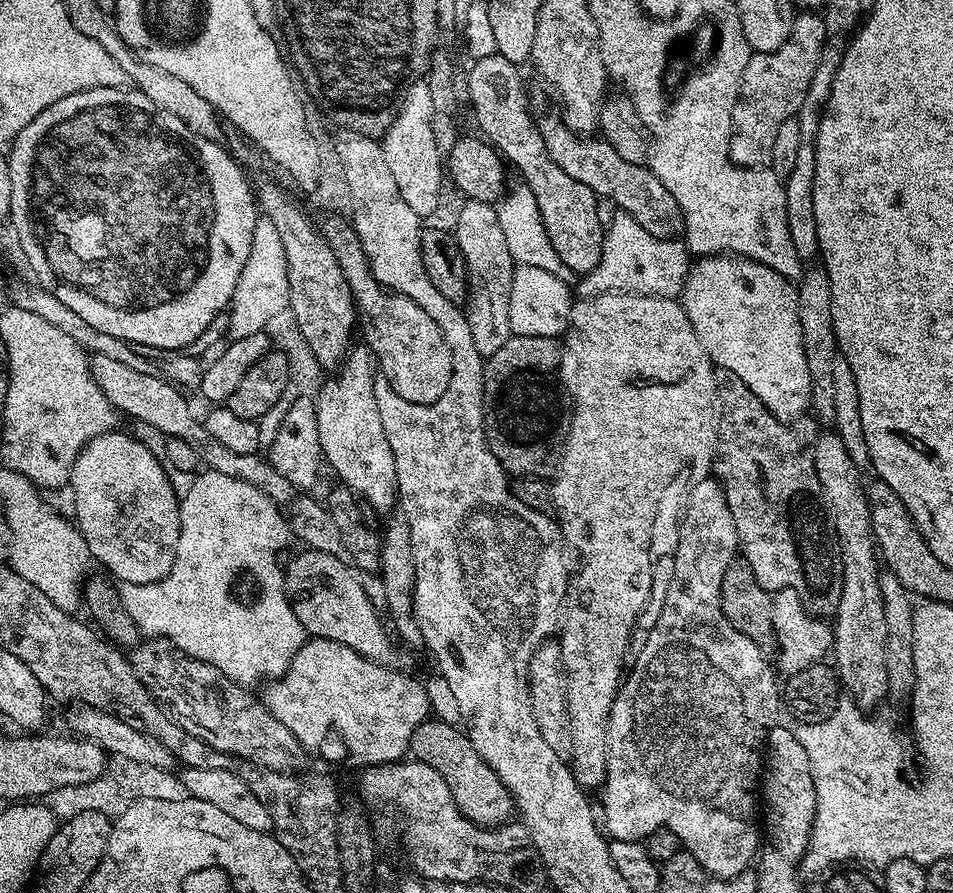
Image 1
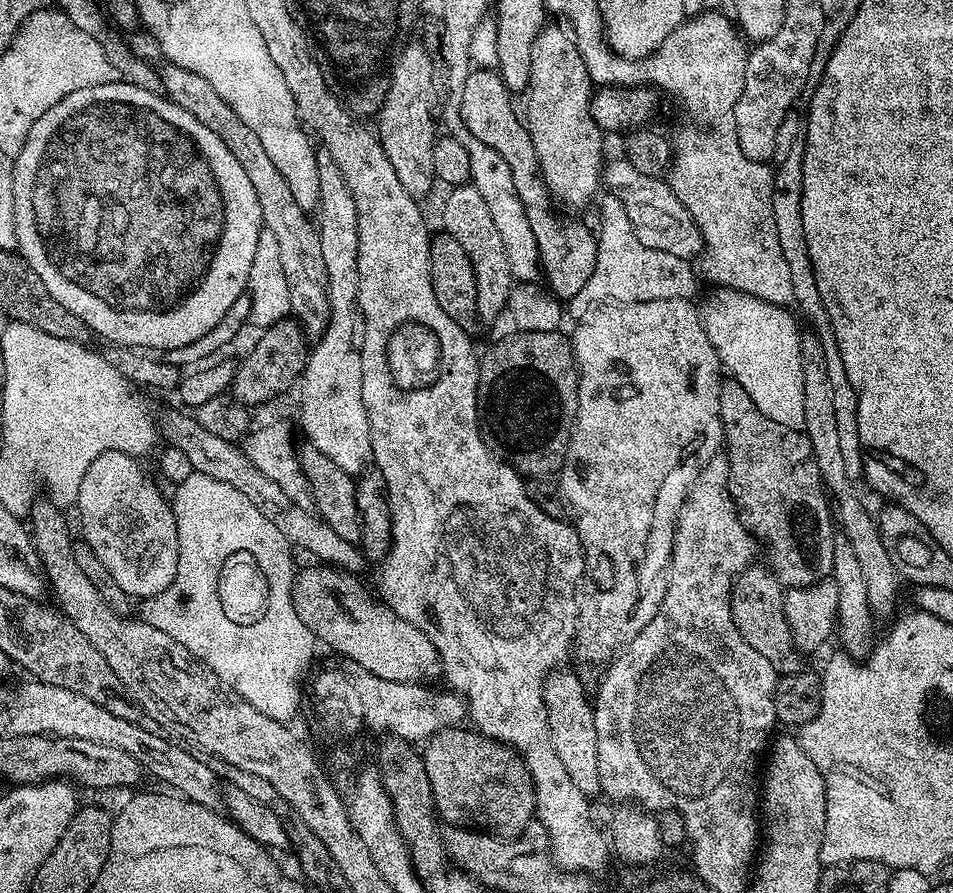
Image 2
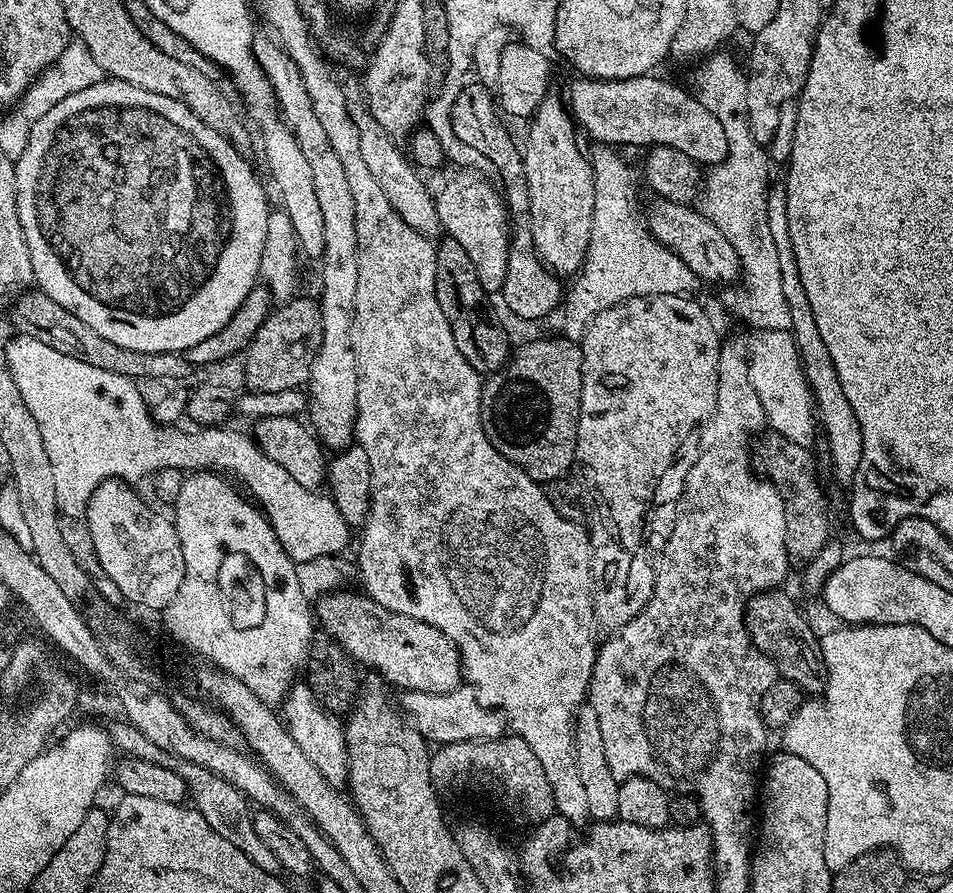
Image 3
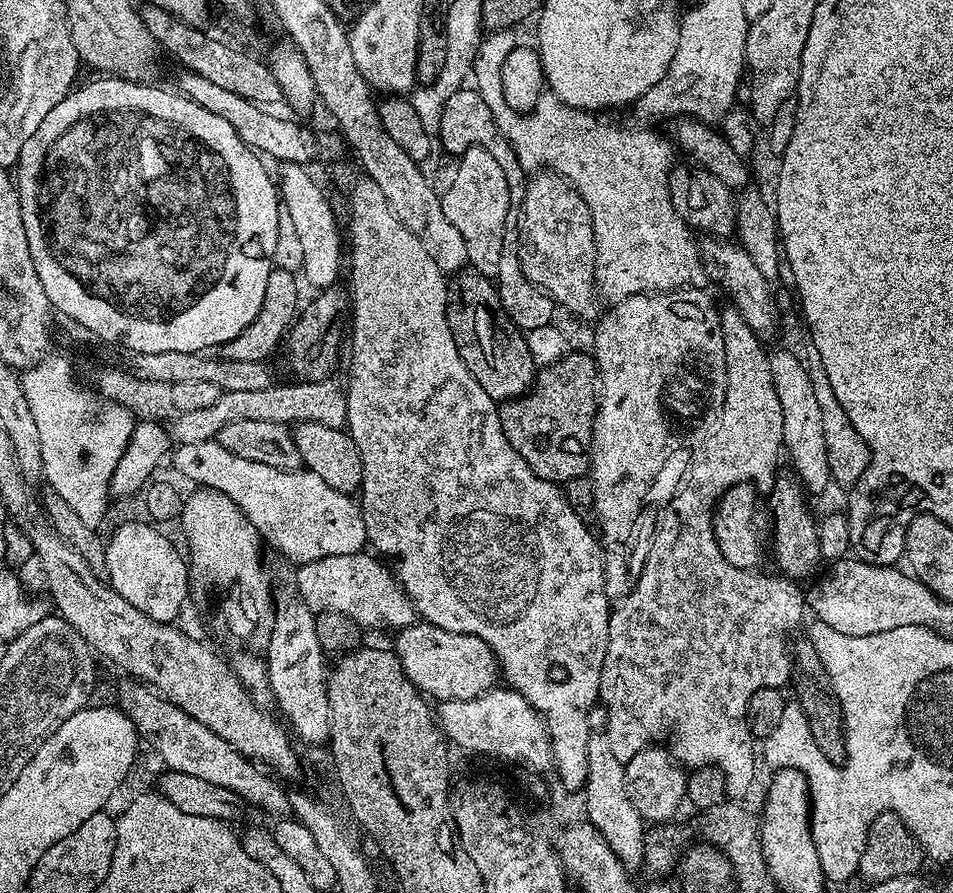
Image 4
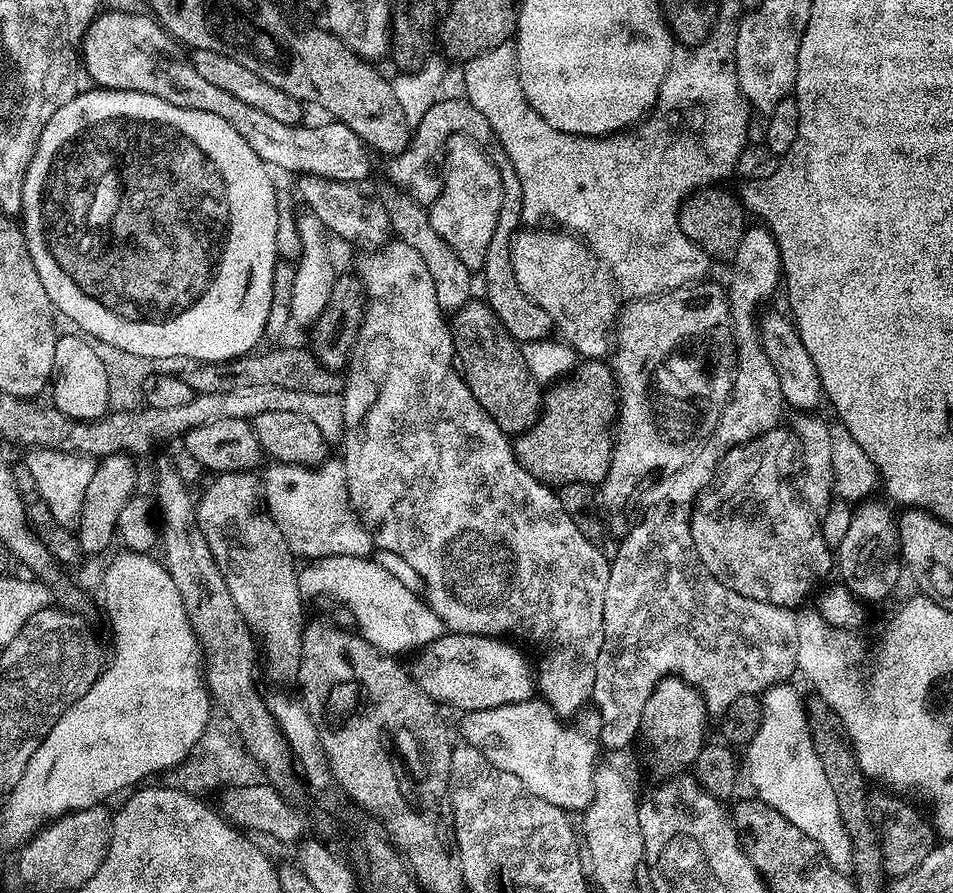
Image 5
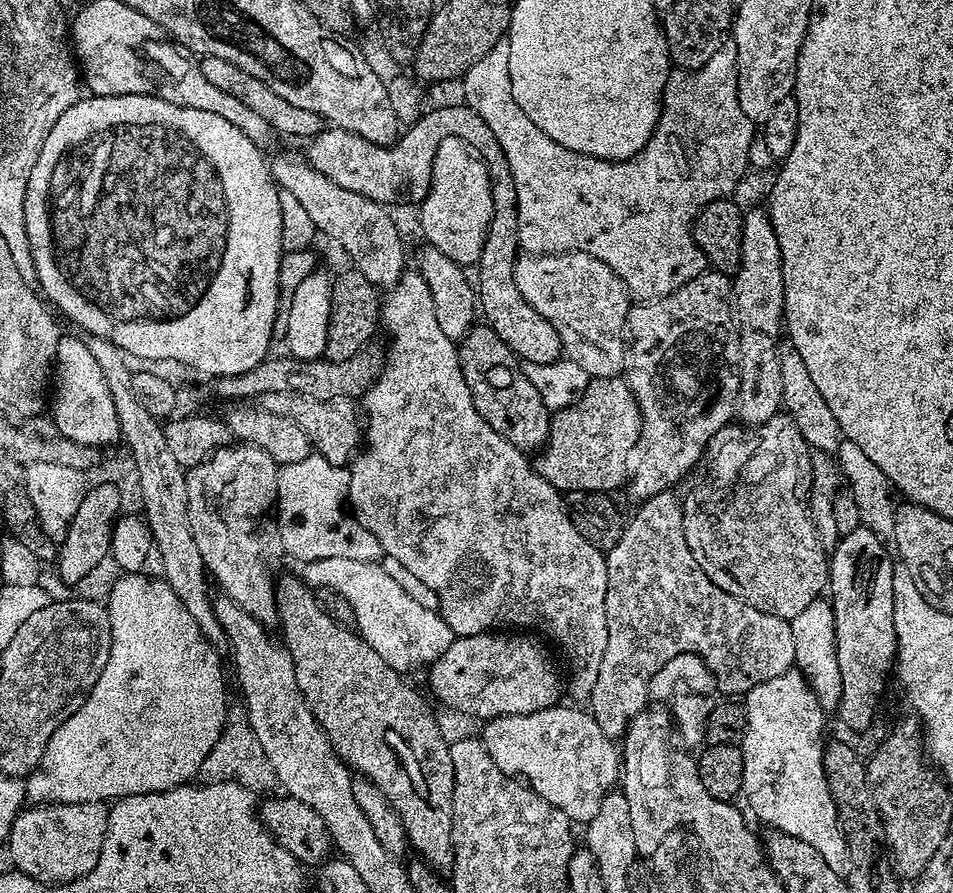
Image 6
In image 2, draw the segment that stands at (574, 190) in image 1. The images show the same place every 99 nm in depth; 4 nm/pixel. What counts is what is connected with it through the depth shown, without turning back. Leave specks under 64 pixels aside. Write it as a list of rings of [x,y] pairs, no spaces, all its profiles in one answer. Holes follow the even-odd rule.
[[[477,67],[471,73],[466,86],[463,87],[461,120],[471,121],[470,127],[480,136],[482,142],[492,146],[506,160],[514,176],[515,189],[522,200],[522,206],[529,216],[530,227],[537,238],[540,250],[540,263],[542,272],[548,275],[548,284],[551,295],[560,302],[567,302],[586,286],[591,271],[595,266],[597,233],[580,220],[568,220],[564,224],[564,236],[556,228],[548,224],[540,224],[540,215],[544,208],[553,207],[554,201],[544,184],[544,176],[540,173],[540,163],[534,154],[534,146],[530,142],[530,134],[521,117],[512,113],[512,100],[510,91],[504,85],[500,73],[496,70]]]

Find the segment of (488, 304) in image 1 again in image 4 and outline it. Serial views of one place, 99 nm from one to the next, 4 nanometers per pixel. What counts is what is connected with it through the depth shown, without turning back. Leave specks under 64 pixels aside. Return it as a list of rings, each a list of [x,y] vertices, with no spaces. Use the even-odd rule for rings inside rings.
[[[468,148],[459,153],[456,173],[448,184],[448,189],[440,196],[440,205],[454,230],[462,234],[462,242],[466,242],[468,264],[477,272],[495,273],[498,258],[502,258],[504,231],[510,218],[508,211],[513,211],[510,202],[510,190],[506,182],[506,174],[502,174],[502,166],[484,148]]]

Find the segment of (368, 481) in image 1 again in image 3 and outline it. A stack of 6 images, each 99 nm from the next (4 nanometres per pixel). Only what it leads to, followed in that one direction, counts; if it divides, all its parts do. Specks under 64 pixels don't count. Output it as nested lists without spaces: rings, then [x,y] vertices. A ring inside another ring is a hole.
[[[277,50],[269,54],[268,61],[265,59],[262,67],[276,92],[276,106],[284,125],[292,131],[298,146],[302,146],[302,154],[306,154],[310,162],[314,190],[318,190],[318,203],[322,209],[322,219],[326,222],[326,246],[324,255],[319,261],[321,288],[318,299],[322,310],[322,346],[318,346],[318,354],[314,358],[312,376],[306,385],[306,396],[310,401],[310,412],[312,408],[310,424],[319,436],[321,445],[328,450],[343,450],[353,443],[356,431],[356,367],[352,349],[352,323],[356,317],[354,298],[358,286],[358,230],[354,222],[354,198],[350,194],[350,185],[346,183],[346,169],[342,167],[342,158],[338,158],[334,146],[330,146],[330,138],[326,138],[326,129],[314,114],[314,106],[310,102],[304,79],[292,57],[283,50]]]

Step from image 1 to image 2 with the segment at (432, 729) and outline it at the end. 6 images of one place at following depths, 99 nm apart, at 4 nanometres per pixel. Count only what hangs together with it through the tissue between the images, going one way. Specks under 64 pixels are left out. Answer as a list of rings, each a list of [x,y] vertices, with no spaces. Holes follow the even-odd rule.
[[[457,726],[428,737],[422,748],[422,755],[426,778],[430,778],[436,811],[443,814],[442,820],[445,825],[448,823],[478,826],[481,833],[502,840],[514,840],[529,831],[536,814],[534,782],[524,759],[511,746],[491,740],[489,736],[483,736],[471,727]]]

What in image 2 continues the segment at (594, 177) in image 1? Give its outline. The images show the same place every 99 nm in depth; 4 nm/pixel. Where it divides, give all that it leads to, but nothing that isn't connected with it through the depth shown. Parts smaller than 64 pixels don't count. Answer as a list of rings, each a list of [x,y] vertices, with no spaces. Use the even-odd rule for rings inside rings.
[[[619,159],[613,164],[608,162],[603,165],[602,184],[626,208],[633,230],[637,232],[643,246],[664,250],[689,261],[699,257],[704,251],[704,235],[698,230],[694,218],[690,218],[690,210],[686,210],[678,194],[674,194],[669,181],[658,176],[641,174],[639,170],[634,170],[634,166],[627,159]]]

